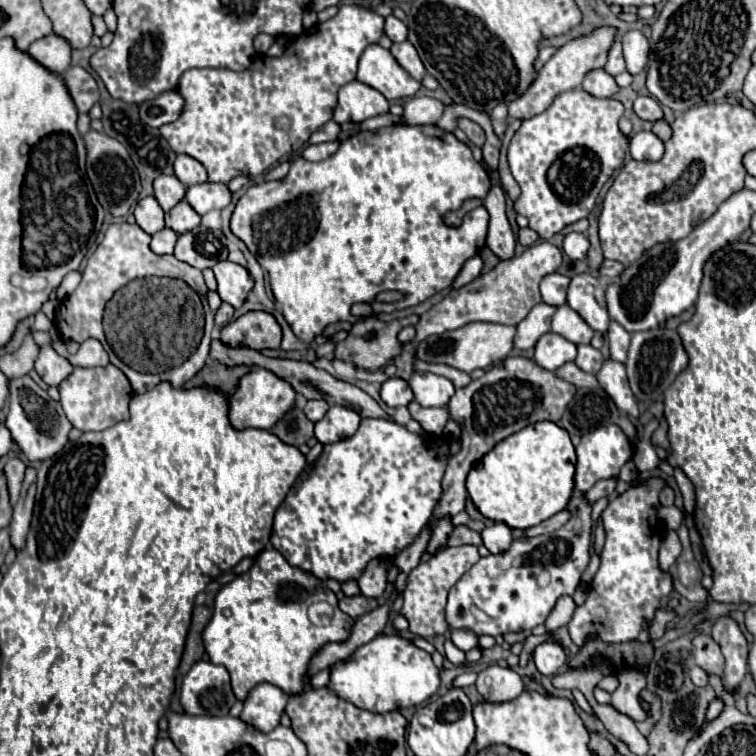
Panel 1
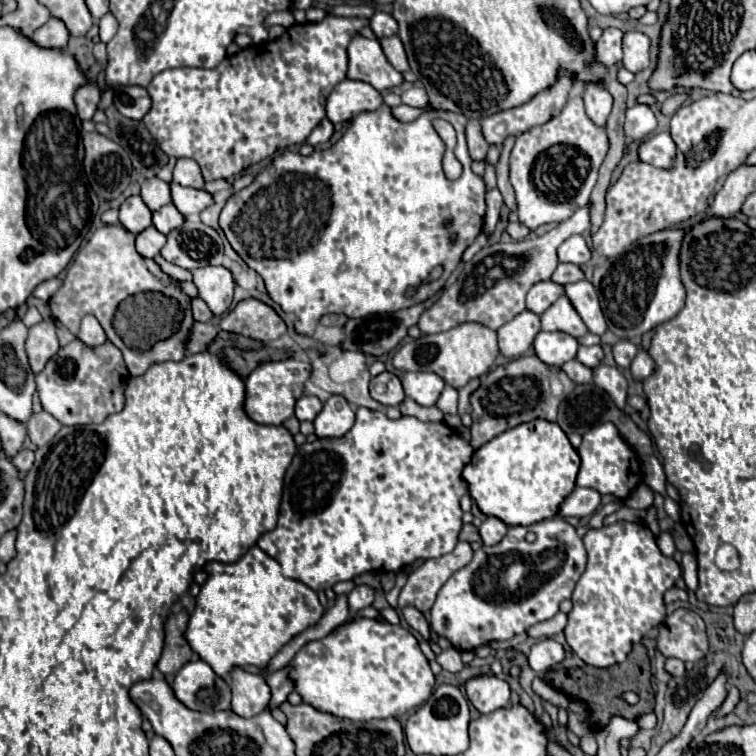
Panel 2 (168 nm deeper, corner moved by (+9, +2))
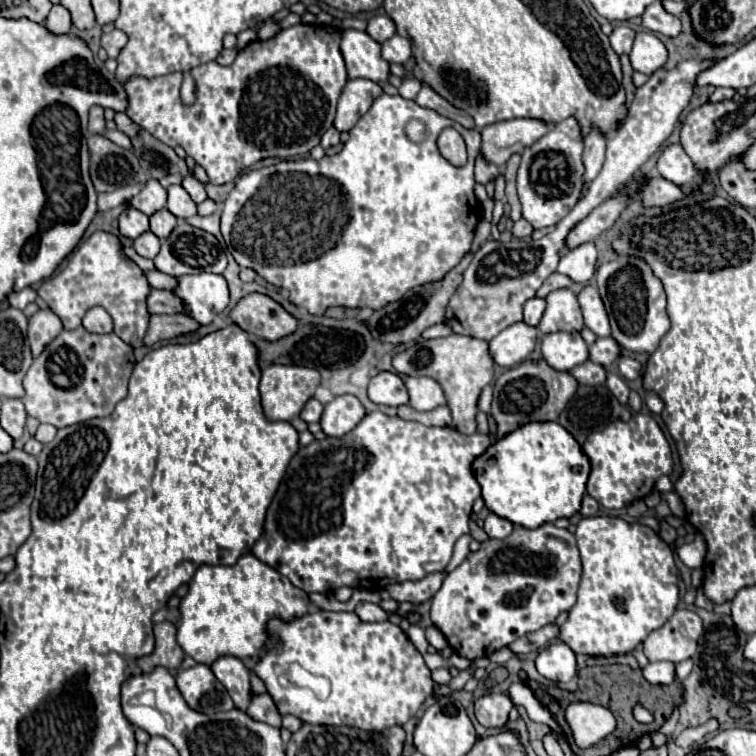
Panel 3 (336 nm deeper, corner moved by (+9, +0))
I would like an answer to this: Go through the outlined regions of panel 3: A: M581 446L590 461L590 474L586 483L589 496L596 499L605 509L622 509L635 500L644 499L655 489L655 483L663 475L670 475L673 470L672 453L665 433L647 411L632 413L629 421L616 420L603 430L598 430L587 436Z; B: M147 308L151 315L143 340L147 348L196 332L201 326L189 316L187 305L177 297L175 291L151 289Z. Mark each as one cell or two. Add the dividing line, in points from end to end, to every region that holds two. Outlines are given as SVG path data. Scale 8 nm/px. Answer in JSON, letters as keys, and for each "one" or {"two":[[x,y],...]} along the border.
{"A":"one","B":{"two":[[151,315],[154,313],[181,313],[188,316]]}}

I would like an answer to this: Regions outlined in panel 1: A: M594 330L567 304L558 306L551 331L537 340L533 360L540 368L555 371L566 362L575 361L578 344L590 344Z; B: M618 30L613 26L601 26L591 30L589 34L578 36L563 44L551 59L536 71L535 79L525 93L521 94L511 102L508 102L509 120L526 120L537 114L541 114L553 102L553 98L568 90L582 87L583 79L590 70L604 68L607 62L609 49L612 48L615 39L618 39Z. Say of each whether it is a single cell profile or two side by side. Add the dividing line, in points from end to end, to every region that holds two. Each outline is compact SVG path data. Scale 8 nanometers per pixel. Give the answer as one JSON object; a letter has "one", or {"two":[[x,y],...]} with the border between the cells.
{"A":{"two":[[551,331],[564,337],[576,344]]},"B":"one"}

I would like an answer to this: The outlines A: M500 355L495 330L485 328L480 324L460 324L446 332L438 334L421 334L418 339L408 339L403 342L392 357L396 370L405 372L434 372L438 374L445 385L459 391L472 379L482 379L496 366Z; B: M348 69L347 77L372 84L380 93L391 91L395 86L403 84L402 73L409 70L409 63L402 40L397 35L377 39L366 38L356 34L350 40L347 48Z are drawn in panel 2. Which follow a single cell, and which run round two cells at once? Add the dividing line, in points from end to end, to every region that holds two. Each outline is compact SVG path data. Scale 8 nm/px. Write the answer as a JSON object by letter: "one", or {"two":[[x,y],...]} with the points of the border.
{"A":"one","B":{"two":[[379,39],[381,50],[387,61],[401,73]]}}

